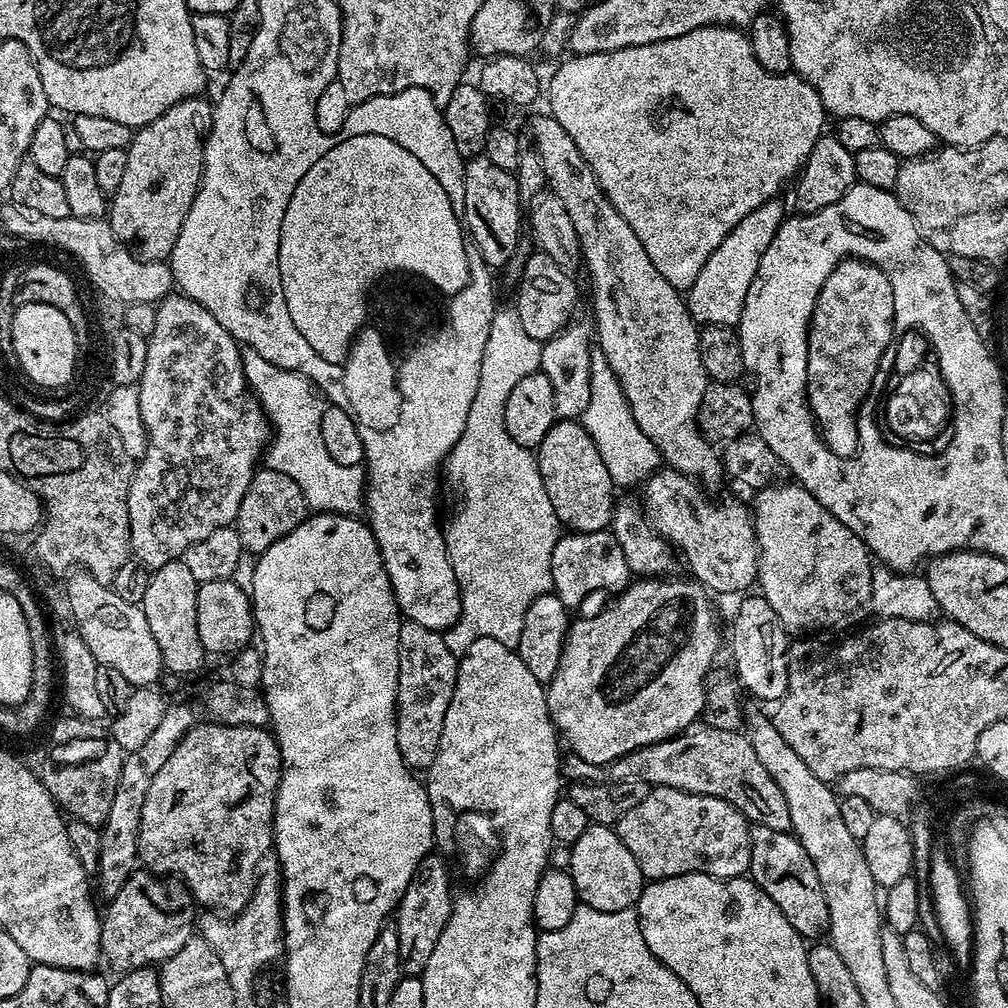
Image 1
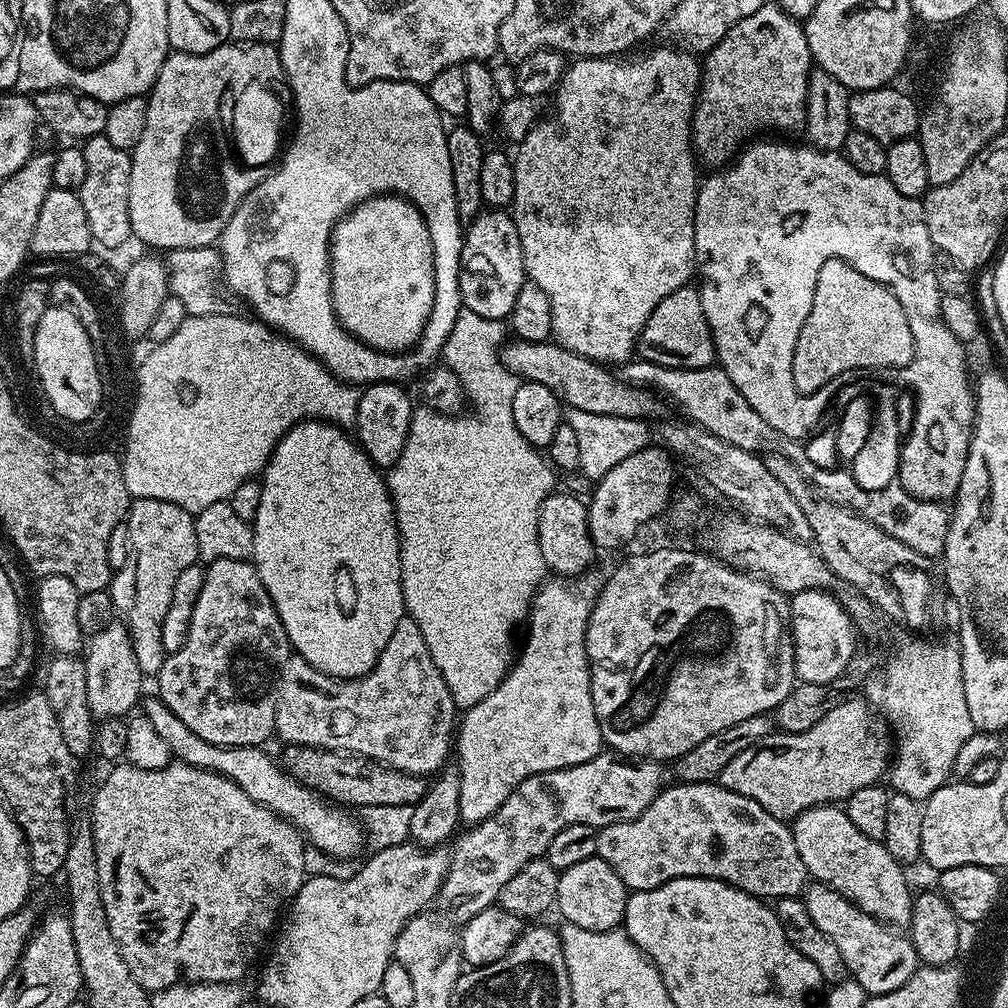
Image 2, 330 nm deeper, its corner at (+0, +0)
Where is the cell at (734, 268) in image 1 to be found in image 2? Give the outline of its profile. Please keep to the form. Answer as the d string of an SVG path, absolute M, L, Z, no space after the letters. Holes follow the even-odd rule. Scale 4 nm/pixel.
M685 286L674 290L650 314L646 326L640 331L638 352L643 359L667 368L711 368L716 360L716 347L712 331L702 312L700 293L695 287Z

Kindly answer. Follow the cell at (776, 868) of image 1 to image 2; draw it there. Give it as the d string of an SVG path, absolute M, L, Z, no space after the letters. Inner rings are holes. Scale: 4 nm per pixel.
M819 882L809 883L802 899L806 910L810 910L810 918L814 918L814 923L818 925L818 930L822 930L822 934L826 934L826 938L830 938L830 942L838 946L838 951L842 954L842 962L846 962L848 967L849 977L856 980L868 996L890 994L890 990L898 990L898 986L905 984L915 974L918 961L912 945L912 937L901 931L899 927L889 927L883 920L874 919L858 906L851 904L842 894L838 894L834 888Z

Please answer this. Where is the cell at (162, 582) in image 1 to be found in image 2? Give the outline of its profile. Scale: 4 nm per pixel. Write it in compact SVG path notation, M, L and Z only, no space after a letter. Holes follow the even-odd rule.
M136 498L129 503L126 528L131 531L130 540L134 550L132 580L115 581L111 589L112 607L115 615L128 626L134 658L138 658L141 673L152 678L159 674L164 665L166 653L162 646L162 621L166 618L166 610L170 610L170 598L174 598L174 582L178 582L186 566L200 560L196 521L193 513L182 510L182 506L174 506L174 502L162 502L158 498Z

